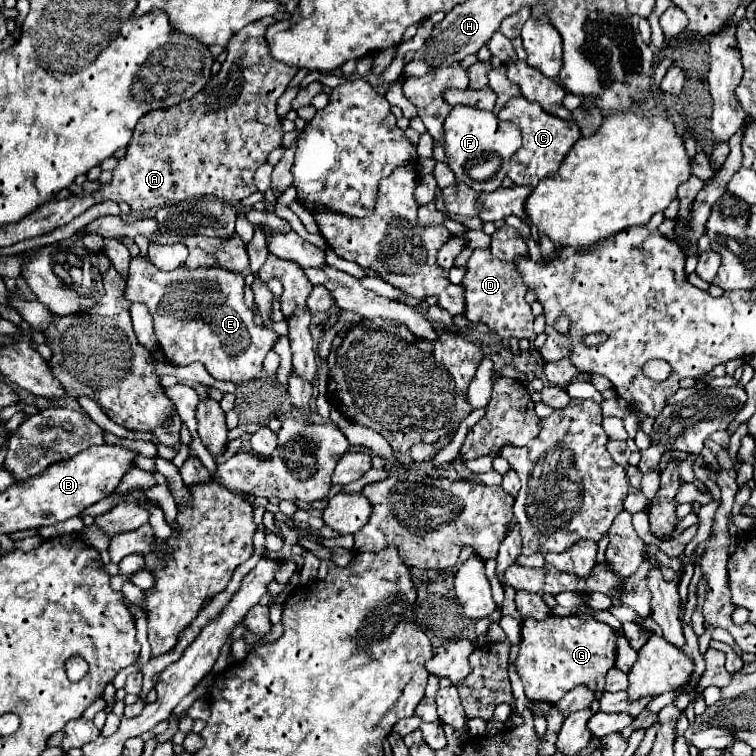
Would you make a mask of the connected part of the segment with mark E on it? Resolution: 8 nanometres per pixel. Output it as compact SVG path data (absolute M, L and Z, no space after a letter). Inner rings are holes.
M143 257L131 259L129 273L127 299L147 305L159 349L169 363L189 365L201 361L211 377L233 383L245 383L261 375L263 361L275 347L279 335L273 329L253 323L253 313L245 305L243 275L215 267L161 271Z

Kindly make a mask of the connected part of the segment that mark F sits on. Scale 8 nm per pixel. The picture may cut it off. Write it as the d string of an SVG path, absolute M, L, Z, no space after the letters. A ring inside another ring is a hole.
M453 107L453 111L449 113L449 117L443 123L443 131L445 131L443 147L445 147L449 169L455 173L455 177L461 183L467 183L477 193L495 191L497 187L501 187L501 181L509 169L509 159L521 145L521 133L515 123L499 121L497 115L491 111L481 111L481 109L473 109L473 107ZM485 161L493 161L495 171L489 175L487 181L473 179L469 175L469 169L475 165L481 165Z

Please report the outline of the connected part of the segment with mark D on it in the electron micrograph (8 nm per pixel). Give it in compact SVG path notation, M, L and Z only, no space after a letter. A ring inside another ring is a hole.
M475 249L467 261L467 271L463 277L465 289L465 317L471 323L485 323L491 333L501 339L531 339L533 333L533 313L531 305L525 301L527 287L513 263L493 257L491 249Z

